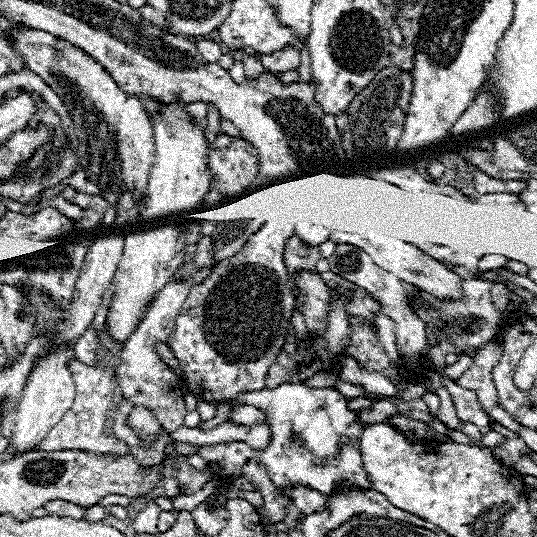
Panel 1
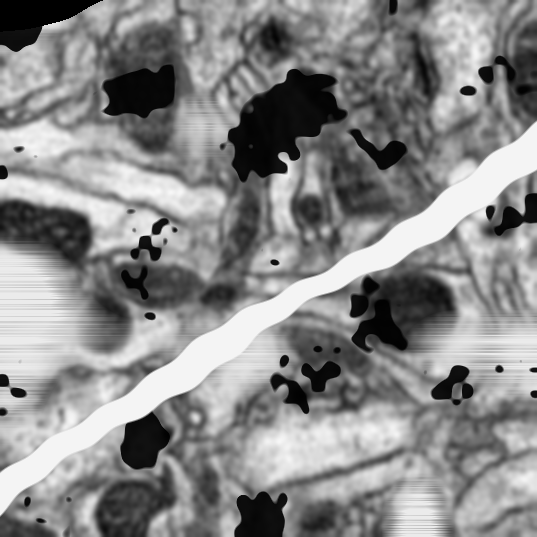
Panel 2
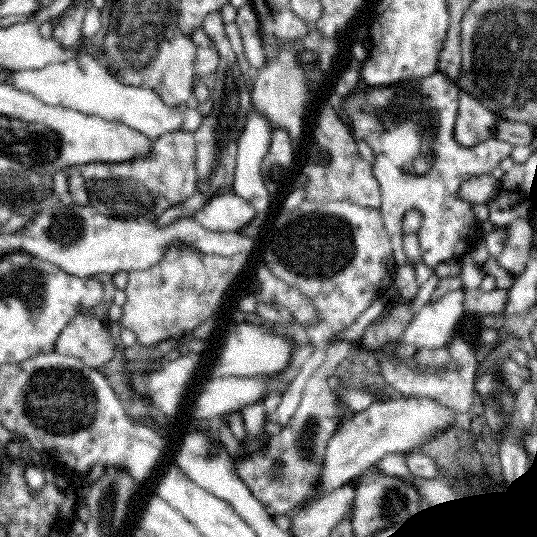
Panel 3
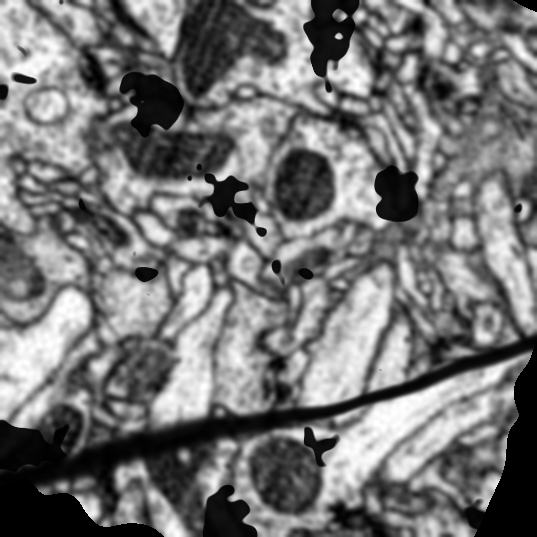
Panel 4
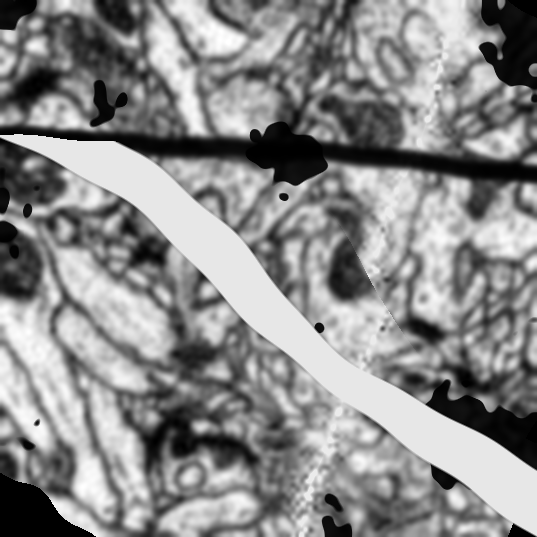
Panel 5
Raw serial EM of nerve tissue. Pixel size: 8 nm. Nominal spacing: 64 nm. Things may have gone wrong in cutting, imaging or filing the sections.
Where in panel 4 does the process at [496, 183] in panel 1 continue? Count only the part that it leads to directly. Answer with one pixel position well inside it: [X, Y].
[67, 221]

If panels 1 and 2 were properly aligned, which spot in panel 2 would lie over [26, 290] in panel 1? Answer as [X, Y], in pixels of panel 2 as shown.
[467, 528]

